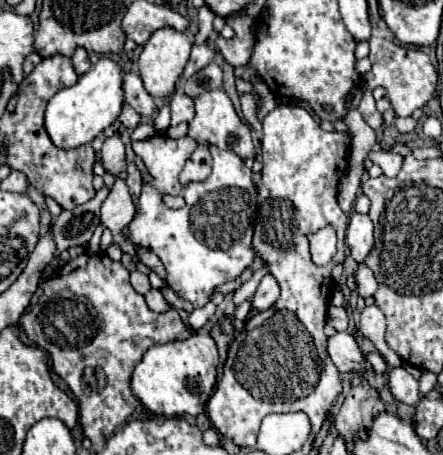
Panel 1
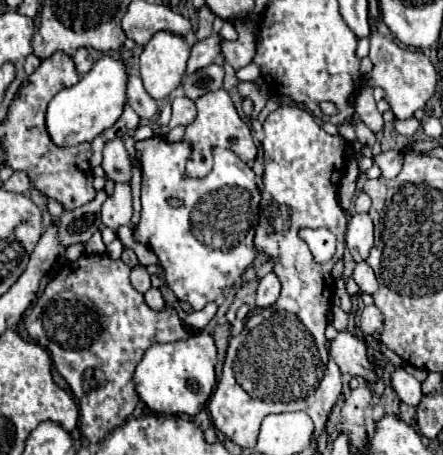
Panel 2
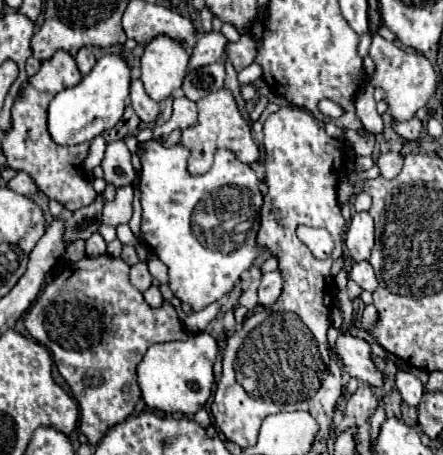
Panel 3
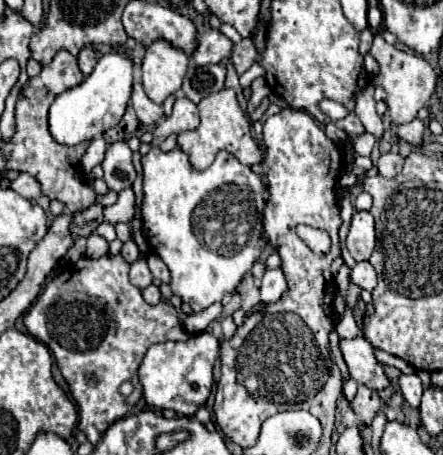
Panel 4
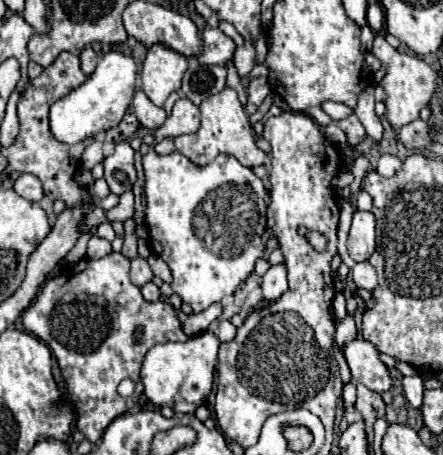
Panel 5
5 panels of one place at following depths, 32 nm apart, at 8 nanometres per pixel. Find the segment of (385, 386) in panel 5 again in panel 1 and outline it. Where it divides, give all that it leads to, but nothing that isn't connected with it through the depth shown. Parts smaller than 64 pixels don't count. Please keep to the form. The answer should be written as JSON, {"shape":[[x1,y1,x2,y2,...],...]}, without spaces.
{"shape":[[336,332,332,338,328,338,328,354,340,372,364,374,368,370,364,350,348,332]]}

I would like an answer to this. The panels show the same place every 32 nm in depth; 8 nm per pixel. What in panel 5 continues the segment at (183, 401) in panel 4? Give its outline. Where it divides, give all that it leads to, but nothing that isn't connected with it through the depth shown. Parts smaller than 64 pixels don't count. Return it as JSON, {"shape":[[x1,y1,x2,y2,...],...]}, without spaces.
{"shape":[[212,332,192,336,186,342,156,344,146,354,140,372,144,394,148,396,148,400,156,406,170,406,174,412,180,414,194,412,212,390,218,348,220,340]]}

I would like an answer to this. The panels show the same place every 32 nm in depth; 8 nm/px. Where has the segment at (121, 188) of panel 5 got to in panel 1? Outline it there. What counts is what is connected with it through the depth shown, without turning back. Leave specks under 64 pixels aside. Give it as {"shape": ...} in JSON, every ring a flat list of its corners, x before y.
{"shape":[[112,136,104,142,102,146,102,166,108,174,112,174,114,178,122,178,126,180,128,176,128,160,126,160,126,150,124,144,118,136]]}

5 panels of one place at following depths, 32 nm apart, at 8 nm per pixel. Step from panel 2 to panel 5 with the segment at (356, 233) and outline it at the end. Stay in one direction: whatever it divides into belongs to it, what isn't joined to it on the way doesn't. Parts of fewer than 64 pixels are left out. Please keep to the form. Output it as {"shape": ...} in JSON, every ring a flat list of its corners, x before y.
{"shape":[[354,212,350,236,348,236,348,254,354,262,368,260,376,248,376,218,372,212]]}

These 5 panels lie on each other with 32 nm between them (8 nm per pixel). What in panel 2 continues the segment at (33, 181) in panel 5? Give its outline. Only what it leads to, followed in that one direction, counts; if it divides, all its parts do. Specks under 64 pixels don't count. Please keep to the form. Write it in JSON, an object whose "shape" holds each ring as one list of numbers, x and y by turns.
{"shape":[[14,172,14,176,4,182,4,188,10,190,10,192,18,192,18,194,28,194,30,188,32,188,32,182,28,180,26,172]]}

